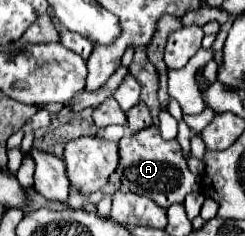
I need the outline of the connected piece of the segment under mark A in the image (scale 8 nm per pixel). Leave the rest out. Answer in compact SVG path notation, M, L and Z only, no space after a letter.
M154 124L146 130L140 130L138 134L130 134L120 140L120 164L116 172L122 178L124 190L152 198L162 208L168 208L170 204L182 204L188 192L198 190L198 180L182 158L178 140L162 140L160 130Z

